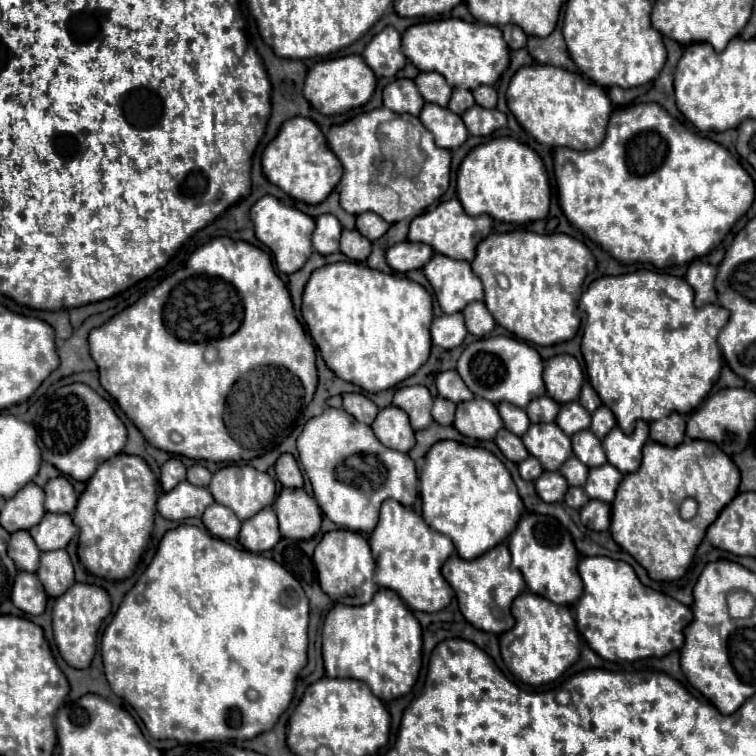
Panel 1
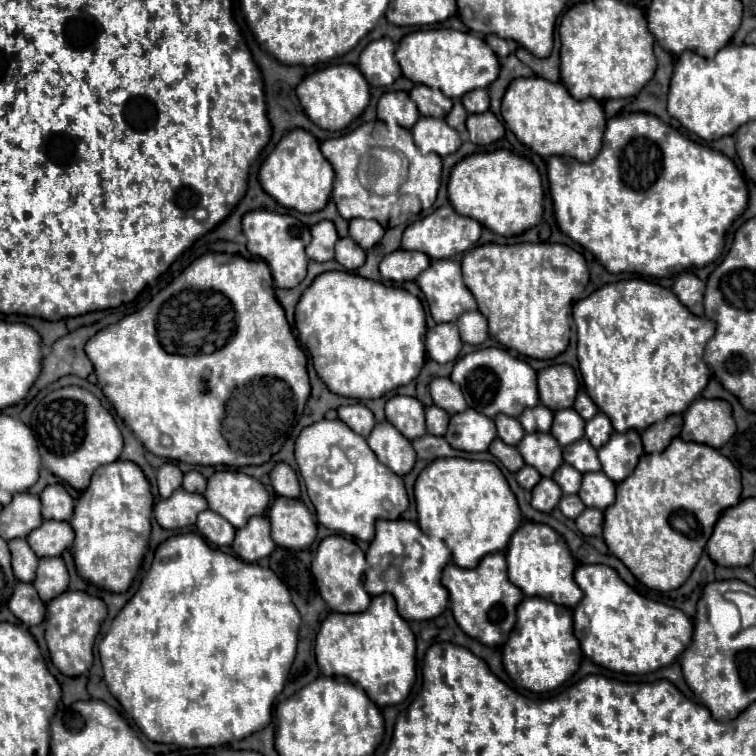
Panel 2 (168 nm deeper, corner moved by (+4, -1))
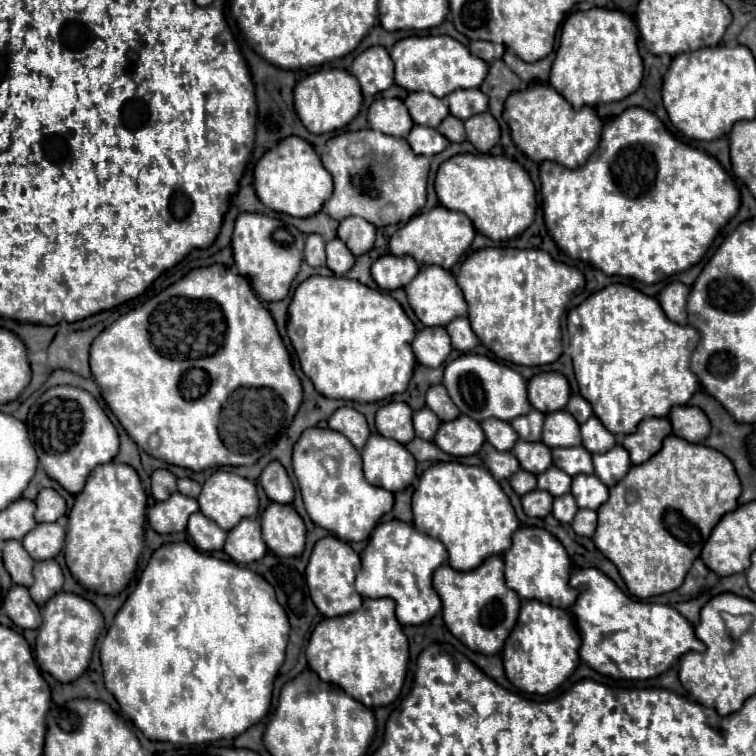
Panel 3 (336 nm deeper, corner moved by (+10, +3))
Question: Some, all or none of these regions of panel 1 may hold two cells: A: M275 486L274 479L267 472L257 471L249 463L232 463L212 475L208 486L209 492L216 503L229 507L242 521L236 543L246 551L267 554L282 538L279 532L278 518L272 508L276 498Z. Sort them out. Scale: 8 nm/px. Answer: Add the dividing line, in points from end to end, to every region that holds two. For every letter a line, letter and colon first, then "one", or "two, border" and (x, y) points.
A: two, border (271, 506), (264, 506), (242, 522)

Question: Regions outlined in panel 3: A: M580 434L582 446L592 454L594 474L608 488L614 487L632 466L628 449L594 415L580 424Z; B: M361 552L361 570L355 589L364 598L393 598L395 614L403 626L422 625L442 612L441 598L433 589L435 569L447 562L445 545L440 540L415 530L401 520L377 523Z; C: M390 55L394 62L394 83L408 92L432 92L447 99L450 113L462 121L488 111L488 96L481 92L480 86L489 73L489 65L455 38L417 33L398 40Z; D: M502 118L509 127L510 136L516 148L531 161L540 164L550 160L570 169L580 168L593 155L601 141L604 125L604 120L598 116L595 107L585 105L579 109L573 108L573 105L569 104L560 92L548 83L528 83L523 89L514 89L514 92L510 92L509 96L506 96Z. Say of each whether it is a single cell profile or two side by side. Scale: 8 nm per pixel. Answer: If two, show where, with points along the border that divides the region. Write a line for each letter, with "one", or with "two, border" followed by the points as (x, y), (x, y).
A: two, border (617, 440), (604, 451), (592, 454)
B: one
C: two, border (479, 88), (460, 88), (452, 91), (445, 98)
D: one

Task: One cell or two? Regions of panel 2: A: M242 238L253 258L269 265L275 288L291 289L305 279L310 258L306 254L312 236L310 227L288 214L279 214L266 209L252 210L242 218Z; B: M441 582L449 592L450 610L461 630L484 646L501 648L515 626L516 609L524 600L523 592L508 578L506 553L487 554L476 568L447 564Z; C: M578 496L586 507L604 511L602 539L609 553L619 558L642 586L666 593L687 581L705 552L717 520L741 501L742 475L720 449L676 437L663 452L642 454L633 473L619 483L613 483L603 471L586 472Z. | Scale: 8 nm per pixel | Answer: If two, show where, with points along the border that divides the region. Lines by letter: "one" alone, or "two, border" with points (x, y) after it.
A: one
B: one
C: two, border (616, 483), (615, 499), (603, 510)

